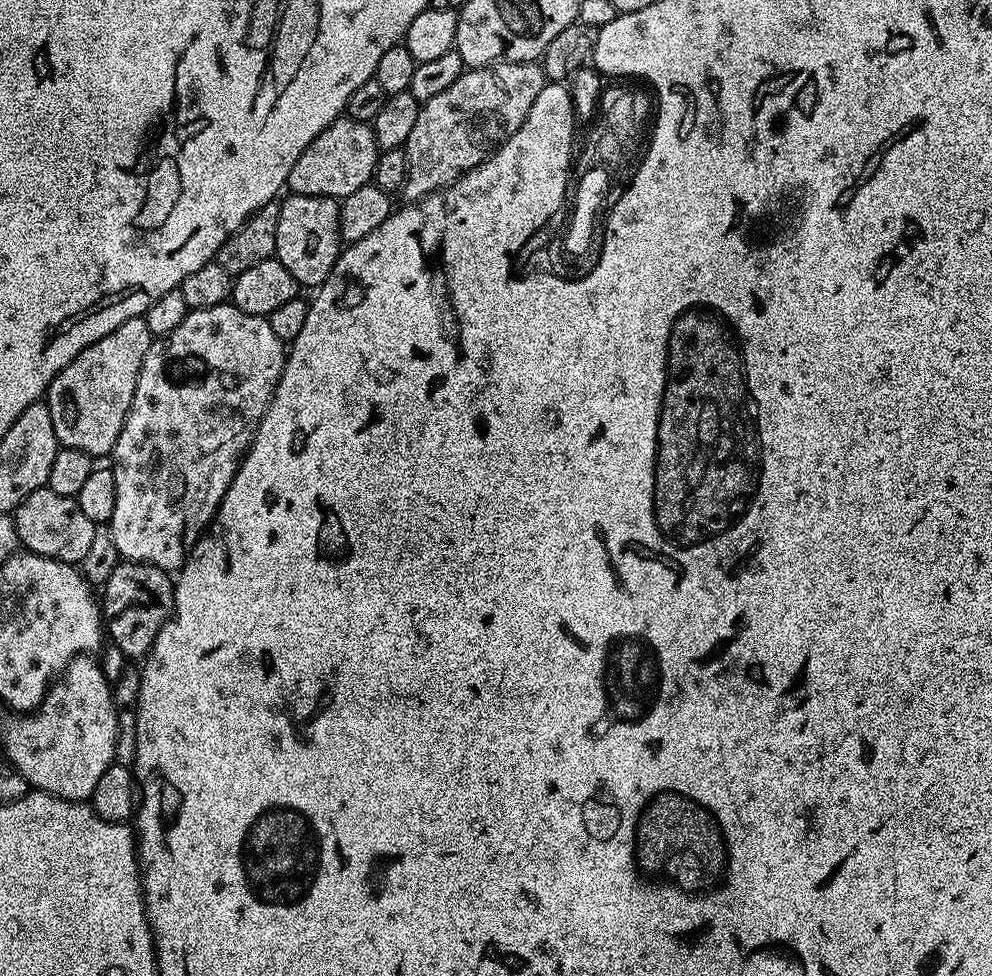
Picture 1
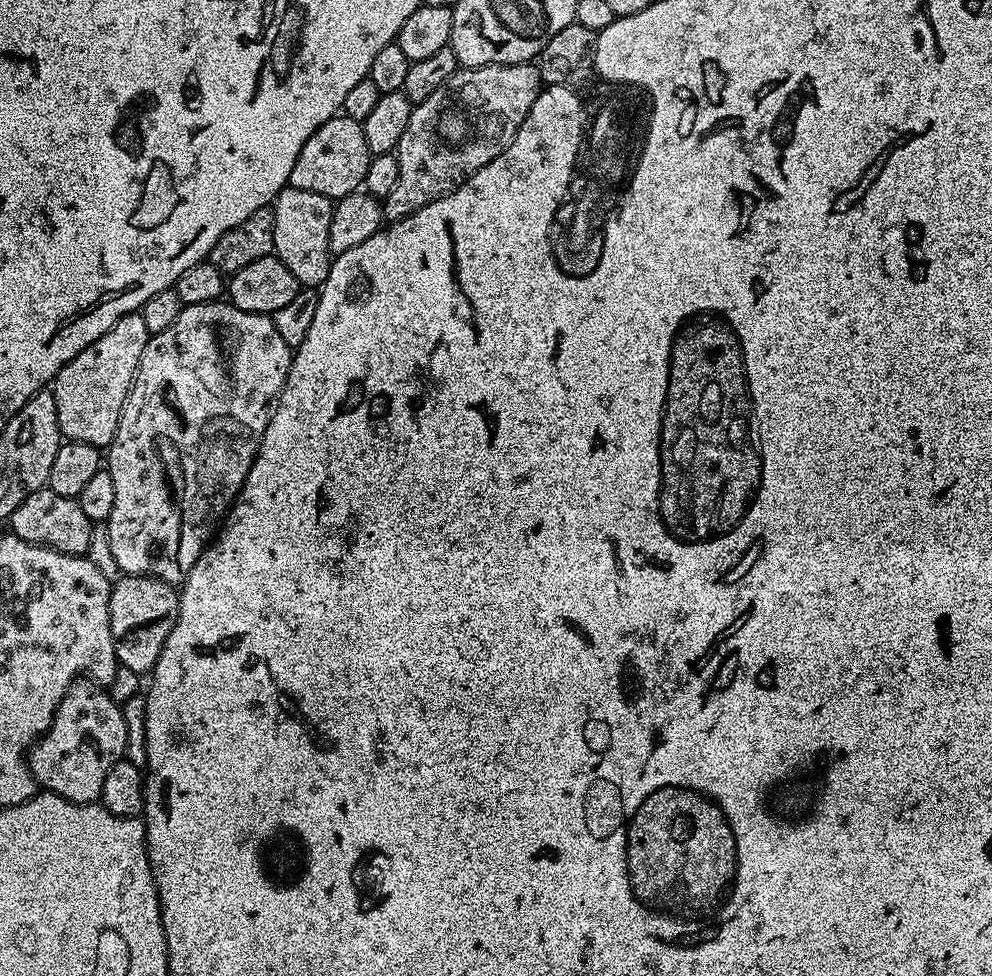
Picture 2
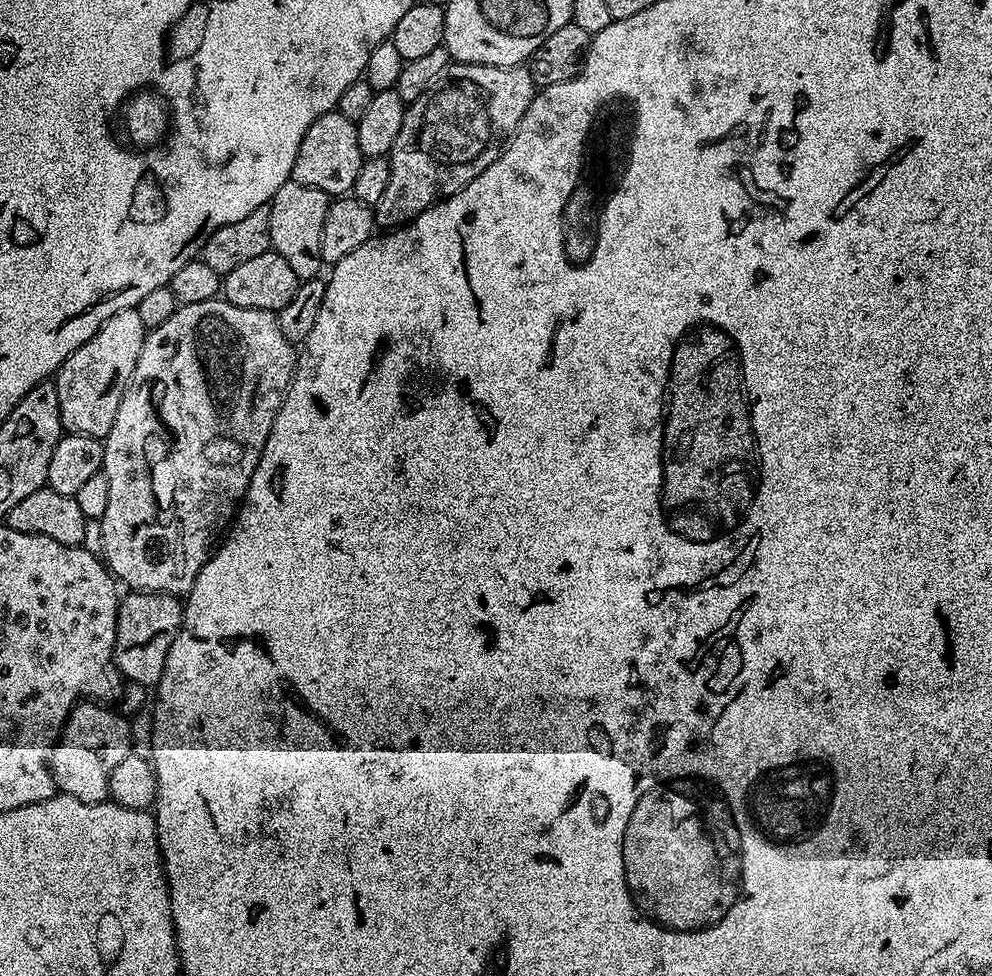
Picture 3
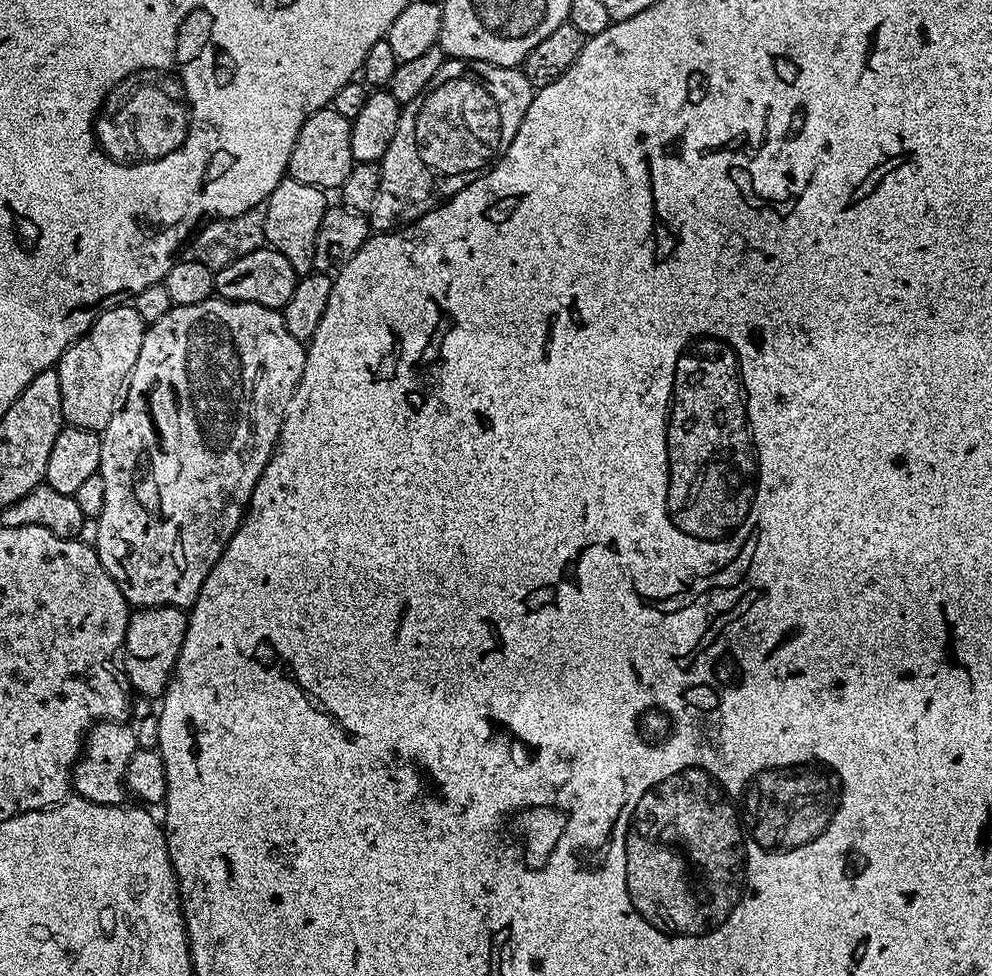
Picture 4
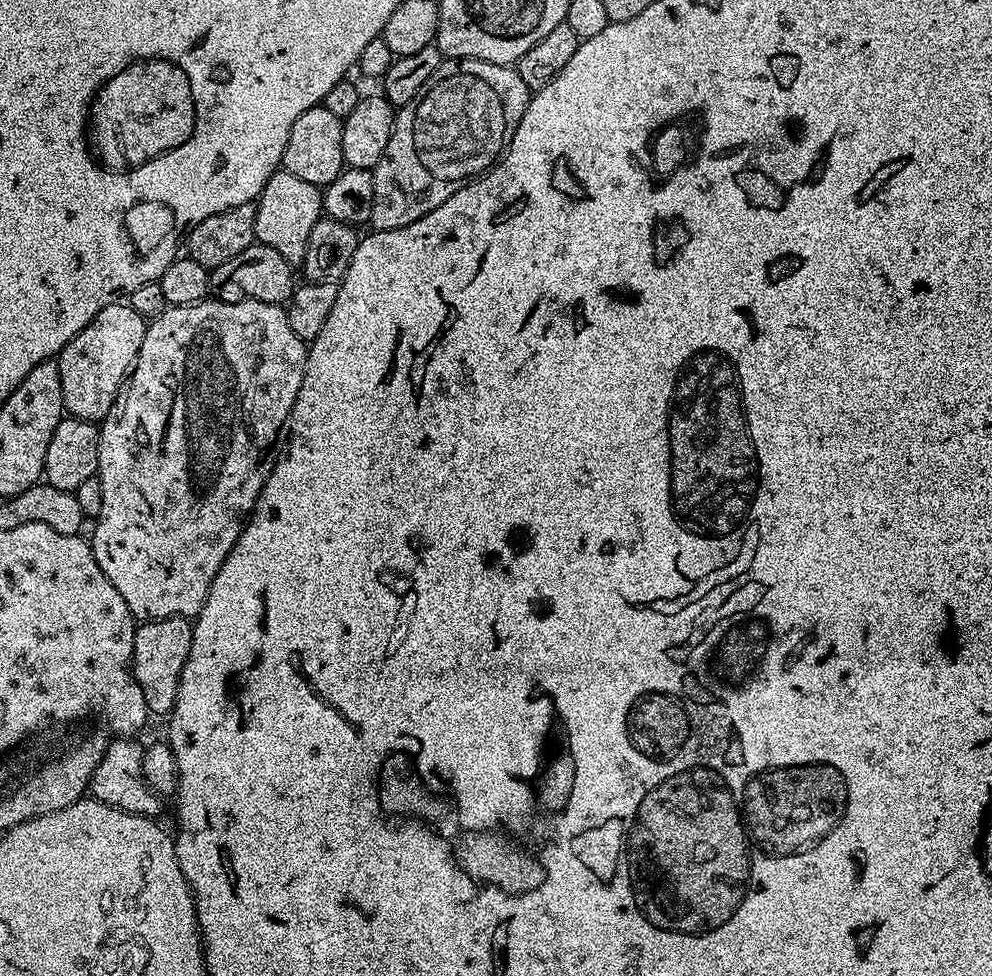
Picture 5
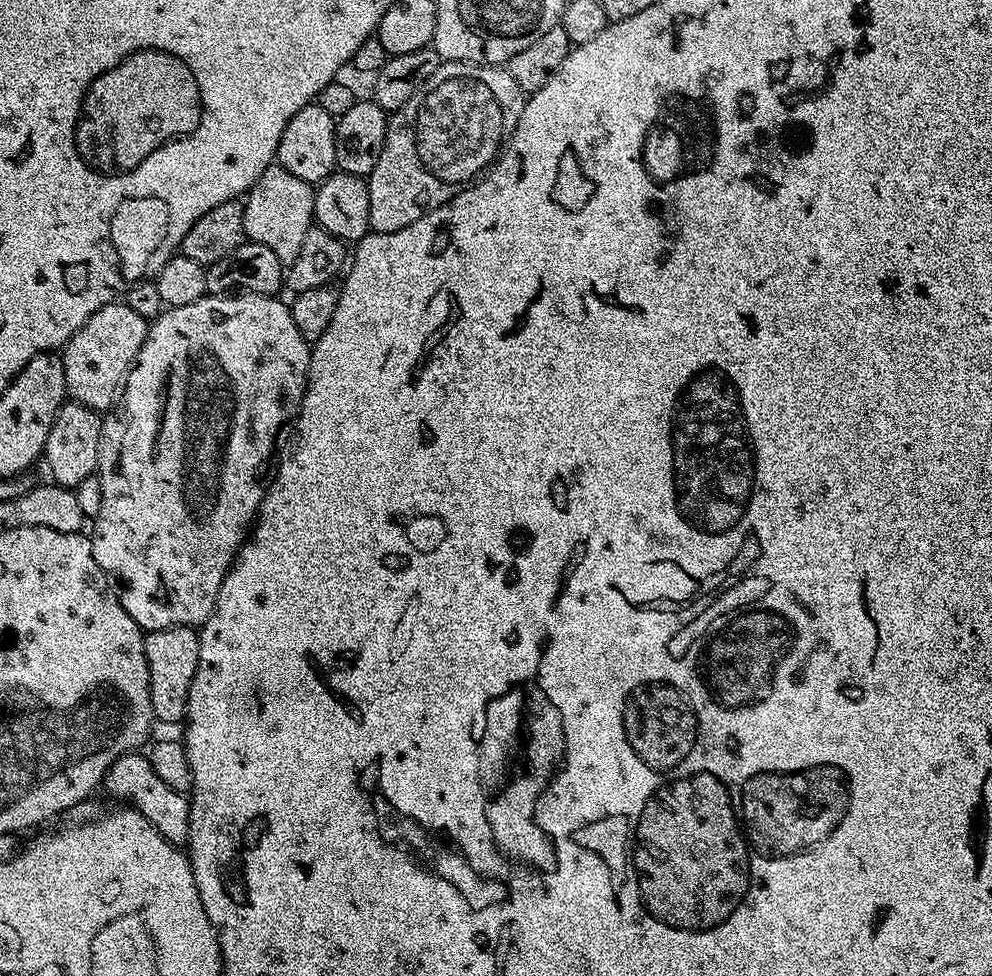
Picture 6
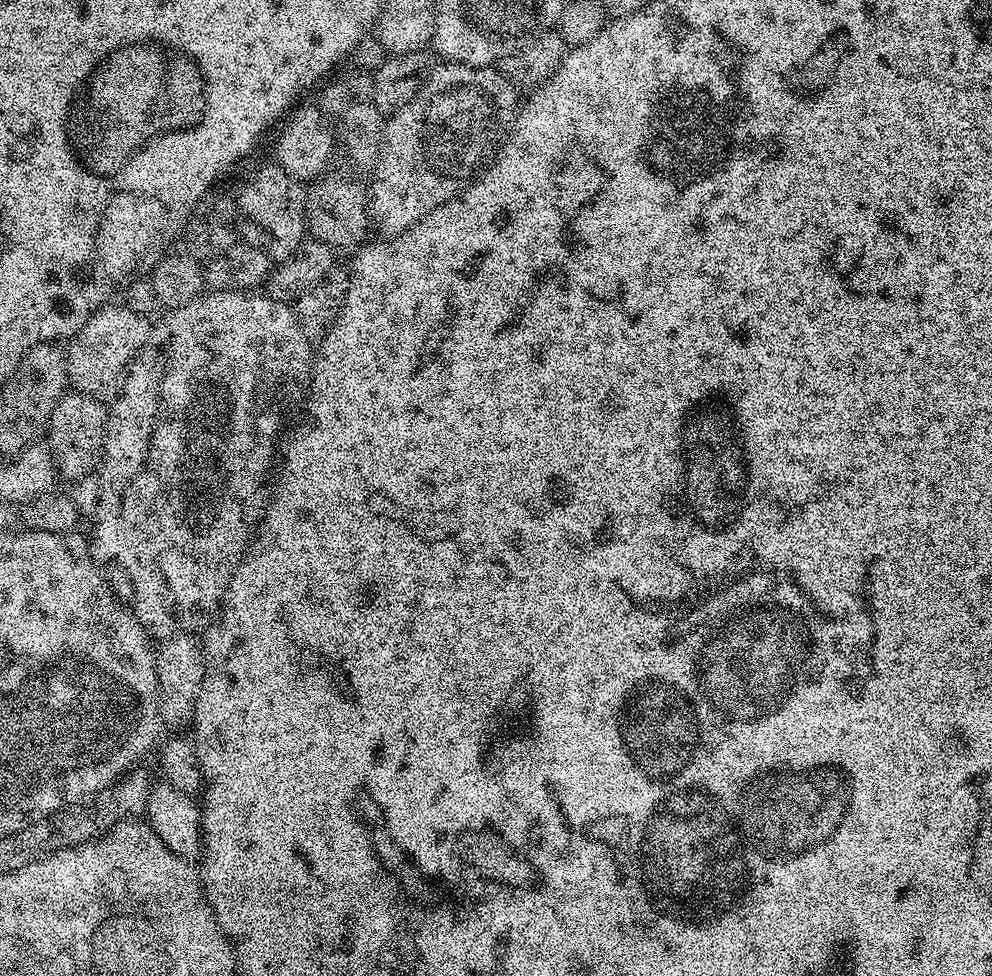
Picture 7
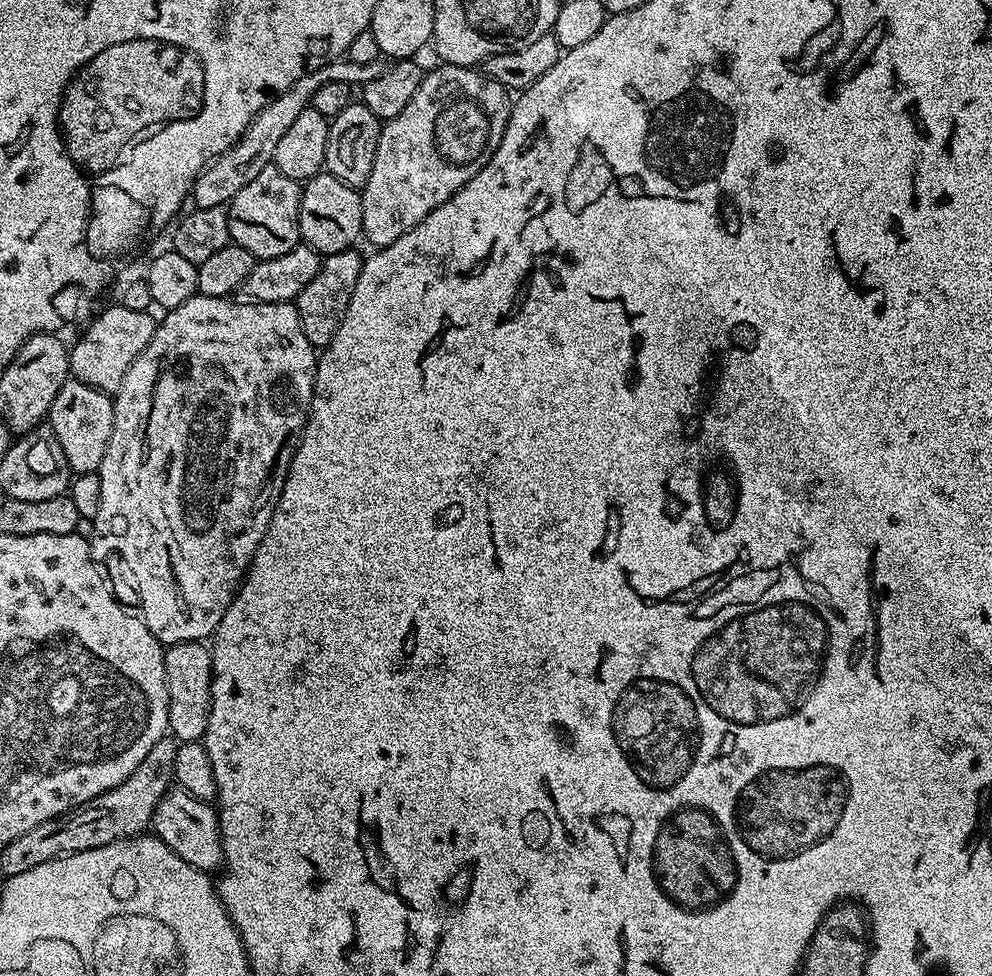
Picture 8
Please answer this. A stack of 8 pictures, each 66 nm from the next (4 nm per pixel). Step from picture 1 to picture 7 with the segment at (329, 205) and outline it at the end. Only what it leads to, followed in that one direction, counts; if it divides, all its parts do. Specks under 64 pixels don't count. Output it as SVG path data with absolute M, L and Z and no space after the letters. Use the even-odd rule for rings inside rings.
M274 162L262 165L245 182L240 197L234 201L239 239L262 250L262 254L266 254L273 262L288 260L306 238L304 211L307 197L305 181L290 178L290 174L286 174L286 170L282 170Z

